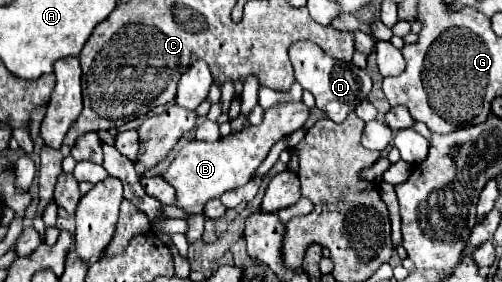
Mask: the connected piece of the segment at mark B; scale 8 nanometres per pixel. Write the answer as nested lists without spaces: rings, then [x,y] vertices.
[[[284,104],[276,106],[264,112],[264,120],[260,126],[248,126],[240,132],[234,132],[230,136],[224,136],[216,142],[188,142],[170,168],[166,170],[164,178],[176,188],[176,208],[186,210],[188,214],[200,214],[204,204],[212,198],[220,198],[224,192],[236,190],[252,180],[258,166],[266,160],[270,148],[284,136],[292,134],[294,130],[302,128],[308,120],[310,110],[302,104]]]

